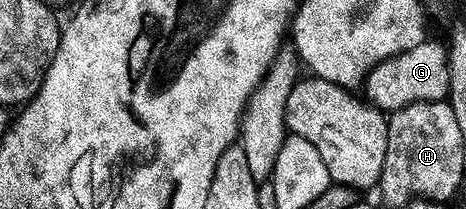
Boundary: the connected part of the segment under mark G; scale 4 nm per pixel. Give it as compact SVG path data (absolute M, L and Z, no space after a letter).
M428 38L413 50L380 61L362 85L362 94L367 103L382 112L395 112L416 101L445 101L449 91L448 48L444 42L442 44L434 38Z

